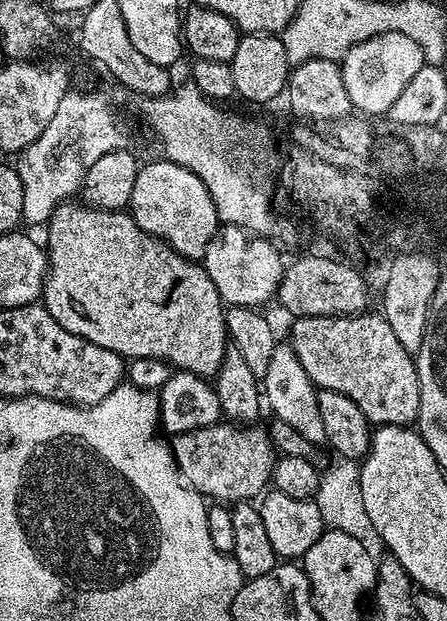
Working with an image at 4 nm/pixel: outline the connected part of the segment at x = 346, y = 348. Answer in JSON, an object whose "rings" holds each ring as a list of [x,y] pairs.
{"rings":[[[366,311],[347,317],[298,317],[292,324],[295,355],[318,389],[347,395],[374,426],[409,427],[416,422],[421,402],[417,362],[414,354],[403,351],[384,315]]]}

